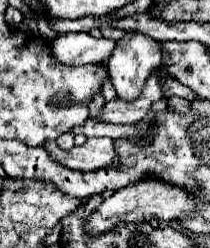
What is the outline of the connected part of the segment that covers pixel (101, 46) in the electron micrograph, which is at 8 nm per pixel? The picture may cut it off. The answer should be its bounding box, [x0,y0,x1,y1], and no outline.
[51,32,117,64]

